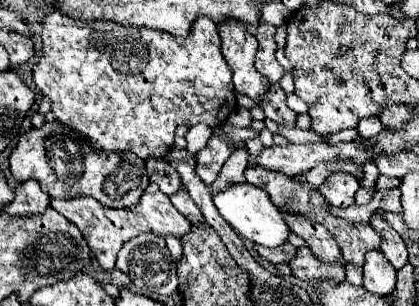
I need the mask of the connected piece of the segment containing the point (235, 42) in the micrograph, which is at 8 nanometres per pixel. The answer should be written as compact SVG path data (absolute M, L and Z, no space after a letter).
M227 20L227 24L219 24L219 36L223 40L223 56L233 68L235 92L247 94L257 102L269 88L269 82L255 68L255 36L247 30L245 24L235 24L233 20Z

